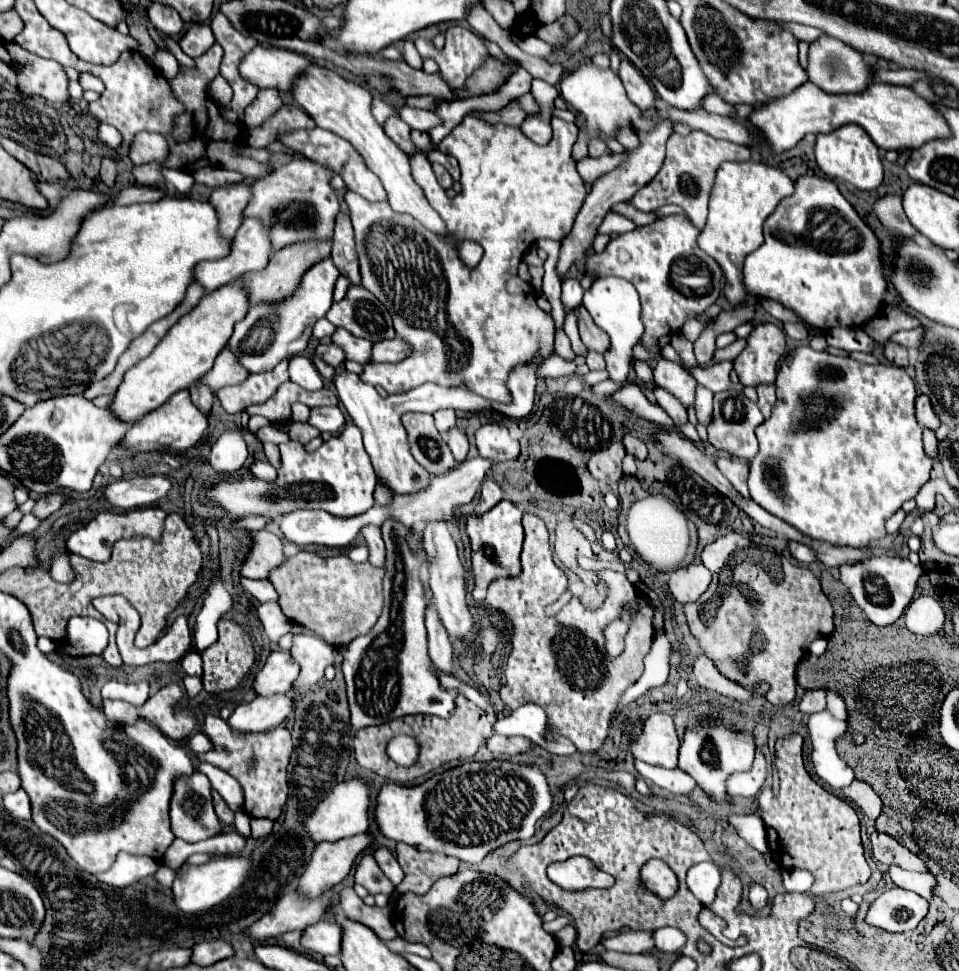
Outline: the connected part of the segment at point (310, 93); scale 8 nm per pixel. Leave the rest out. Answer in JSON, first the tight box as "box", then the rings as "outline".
{"box":[292,65,444,235],"outline":[[[312,65],[294,83],[292,95],[304,107],[304,111],[316,121],[318,127],[340,135],[342,139],[350,141],[356,147],[356,151],[366,159],[368,169],[380,177],[386,193],[388,193],[388,201],[390,201],[394,211],[410,213],[418,221],[422,221],[430,231],[440,233],[440,235],[444,233],[442,219],[428,205],[422,189],[414,183],[414,179],[410,175],[408,155],[384,133],[384,129],[372,117],[372,113],[370,113],[372,95],[370,95],[370,91],[366,87],[354,83],[352,79],[342,77],[340,73],[334,73],[334,71],[328,71],[324,67]]]}

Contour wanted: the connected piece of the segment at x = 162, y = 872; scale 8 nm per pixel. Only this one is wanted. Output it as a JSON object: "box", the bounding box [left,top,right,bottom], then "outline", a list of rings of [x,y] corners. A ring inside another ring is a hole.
{"box":[156,867,178,887],"outline":[[[160,867],[158,871],[156,871],[156,881],[160,881],[164,887],[170,887],[172,885],[172,881],[174,881],[174,877],[178,875],[178,871],[174,871],[174,869],[170,869],[170,867]]]}

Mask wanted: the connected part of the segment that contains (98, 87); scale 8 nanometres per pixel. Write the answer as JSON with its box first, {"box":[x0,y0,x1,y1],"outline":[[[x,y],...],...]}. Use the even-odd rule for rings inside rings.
{"box":[80,73,104,93],"outline":[[[82,73],[82,75],[80,75],[80,85],[82,85],[84,89],[92,89],[92,91],[96,91],[96,93],[102,93],[102,91],[104,91],[104,83],[102,83],[98,77],[94,77],[94,75]]]}

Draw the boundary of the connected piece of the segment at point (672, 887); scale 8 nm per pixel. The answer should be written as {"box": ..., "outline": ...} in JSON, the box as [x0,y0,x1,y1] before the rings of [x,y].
{"box":[640,859,678,899],"outline":[[[650,859],[640,873],[640,881],[642,885],[656,895],[658,899],[670,899],[676,889],[678,889],[678,879],[674,875],[674,871],[660,859]]]}

